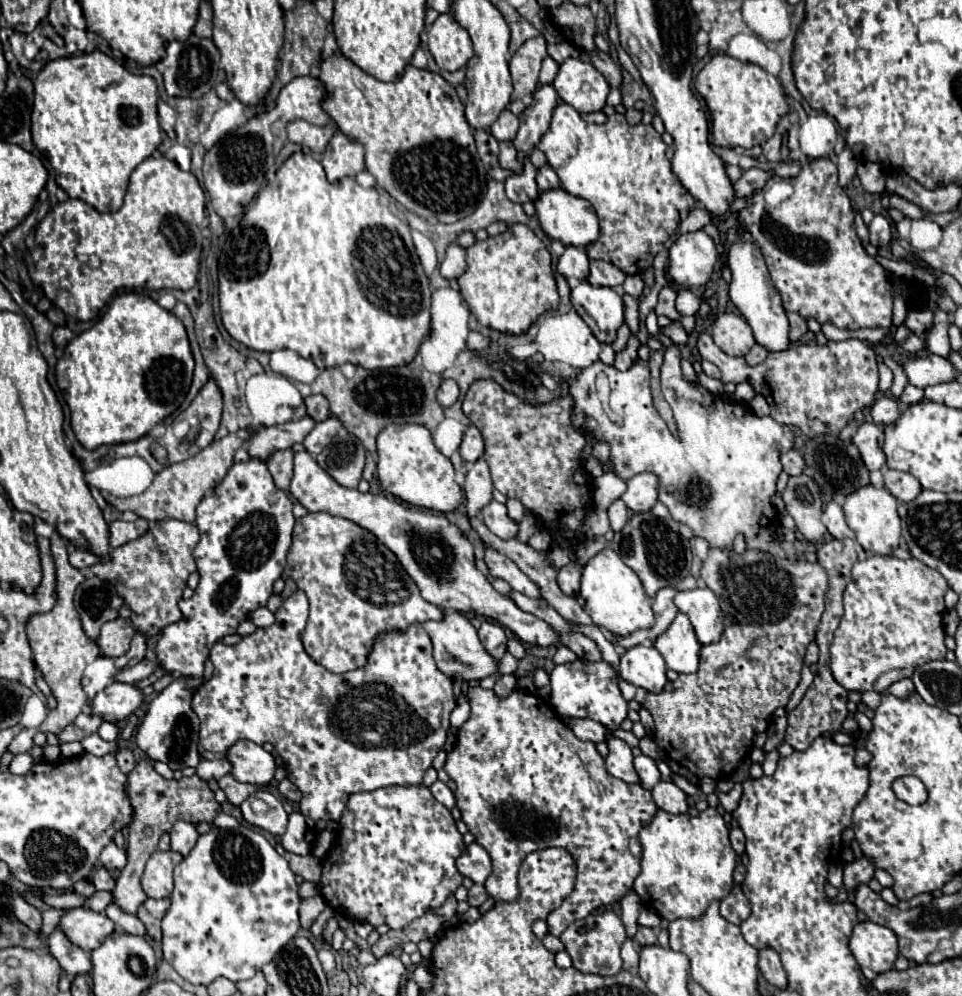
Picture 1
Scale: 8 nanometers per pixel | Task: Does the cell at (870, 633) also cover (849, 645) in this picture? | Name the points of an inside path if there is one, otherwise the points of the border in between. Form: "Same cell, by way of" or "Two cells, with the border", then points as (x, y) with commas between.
Same cell, by way of (860, 639)

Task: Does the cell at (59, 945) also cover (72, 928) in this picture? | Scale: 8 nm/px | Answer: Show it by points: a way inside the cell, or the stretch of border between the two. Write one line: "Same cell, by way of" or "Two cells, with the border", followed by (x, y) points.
Two cells, with the border (56, 929), (62, 931), (80, 949), (91, 952)

